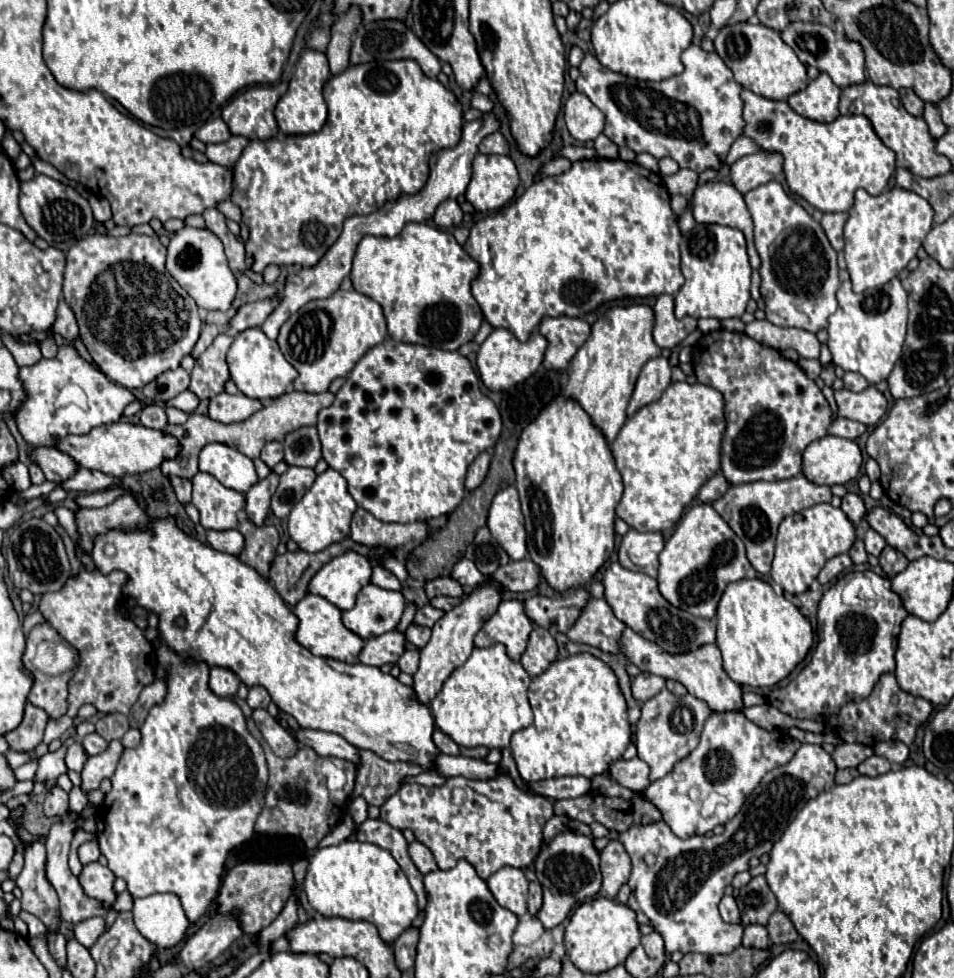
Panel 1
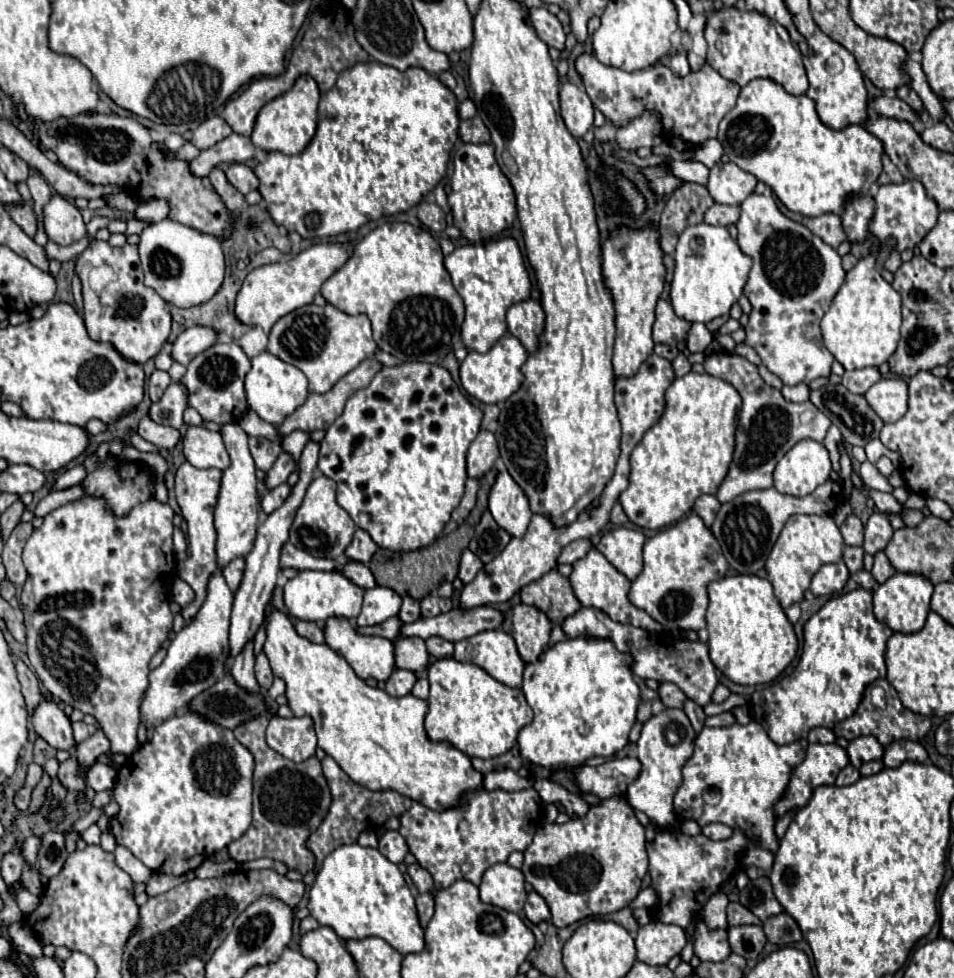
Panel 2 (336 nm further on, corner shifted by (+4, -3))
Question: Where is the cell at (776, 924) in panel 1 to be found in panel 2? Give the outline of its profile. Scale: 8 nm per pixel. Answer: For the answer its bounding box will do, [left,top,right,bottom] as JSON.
[763,912,803,946]

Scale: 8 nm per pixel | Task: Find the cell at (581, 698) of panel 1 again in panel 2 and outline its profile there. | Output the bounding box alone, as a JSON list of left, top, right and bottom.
[517,636,641,768]

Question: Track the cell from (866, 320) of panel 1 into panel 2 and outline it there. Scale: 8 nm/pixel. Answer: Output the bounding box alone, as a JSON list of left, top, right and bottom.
[821,256,902,370]

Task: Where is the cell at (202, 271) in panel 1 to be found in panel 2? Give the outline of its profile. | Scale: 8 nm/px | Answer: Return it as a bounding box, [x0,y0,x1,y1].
[139,218,225,308]

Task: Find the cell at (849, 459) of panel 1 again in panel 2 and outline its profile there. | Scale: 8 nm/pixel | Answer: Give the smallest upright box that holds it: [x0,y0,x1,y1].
[773,440,831,496]

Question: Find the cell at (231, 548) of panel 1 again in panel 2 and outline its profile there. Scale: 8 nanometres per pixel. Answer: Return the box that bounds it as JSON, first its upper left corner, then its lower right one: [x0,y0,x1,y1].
[223,558,245,592]

